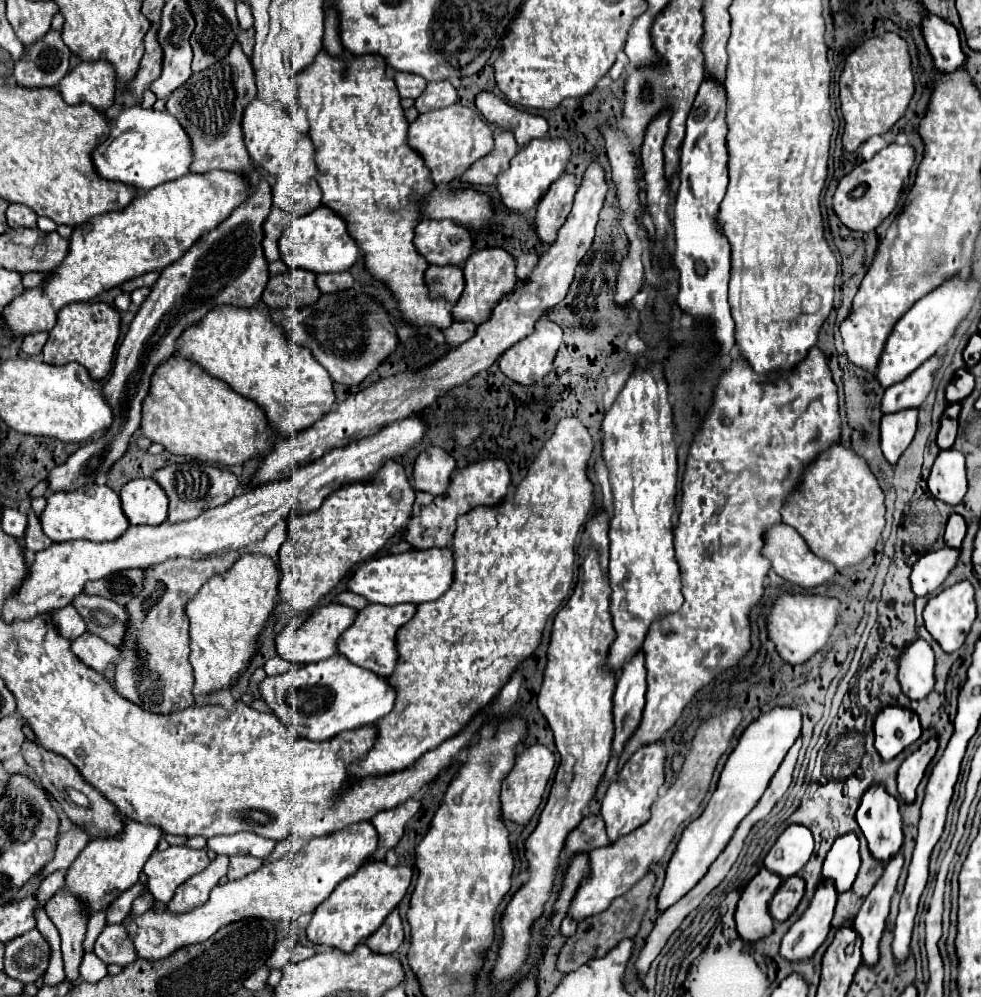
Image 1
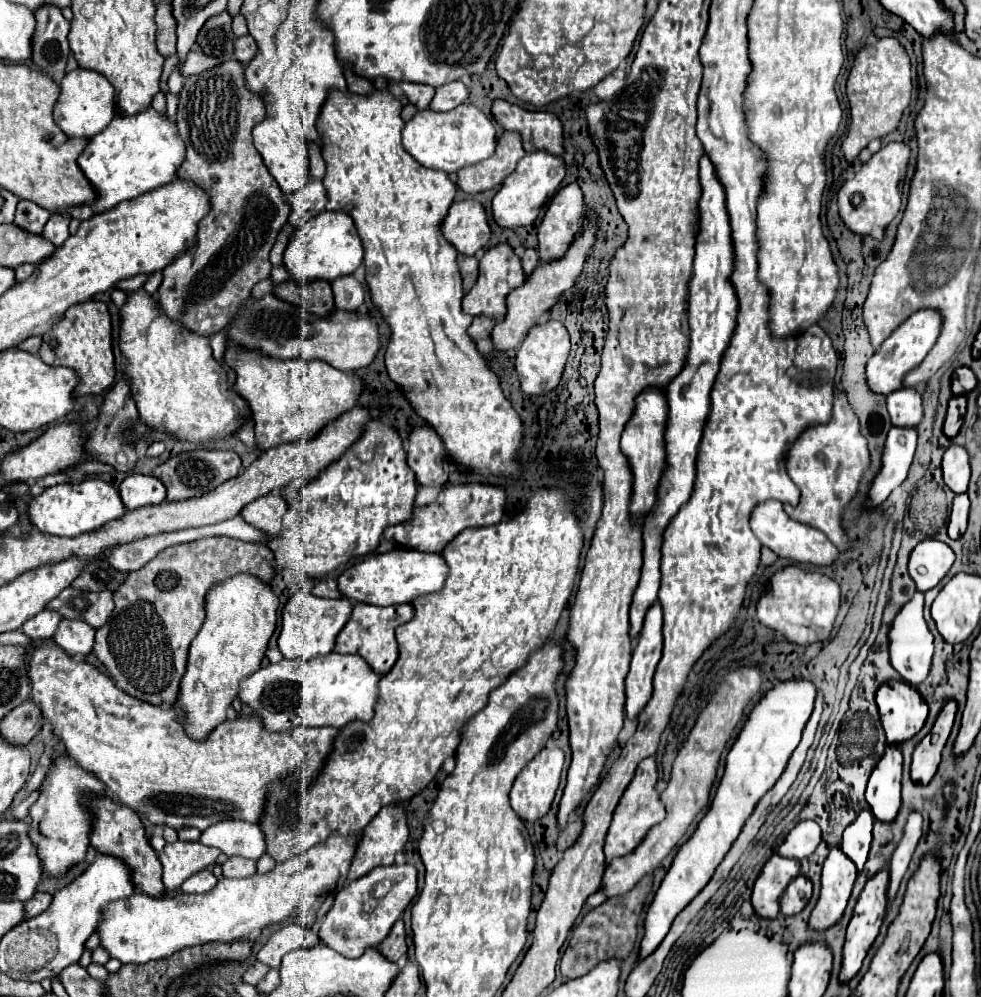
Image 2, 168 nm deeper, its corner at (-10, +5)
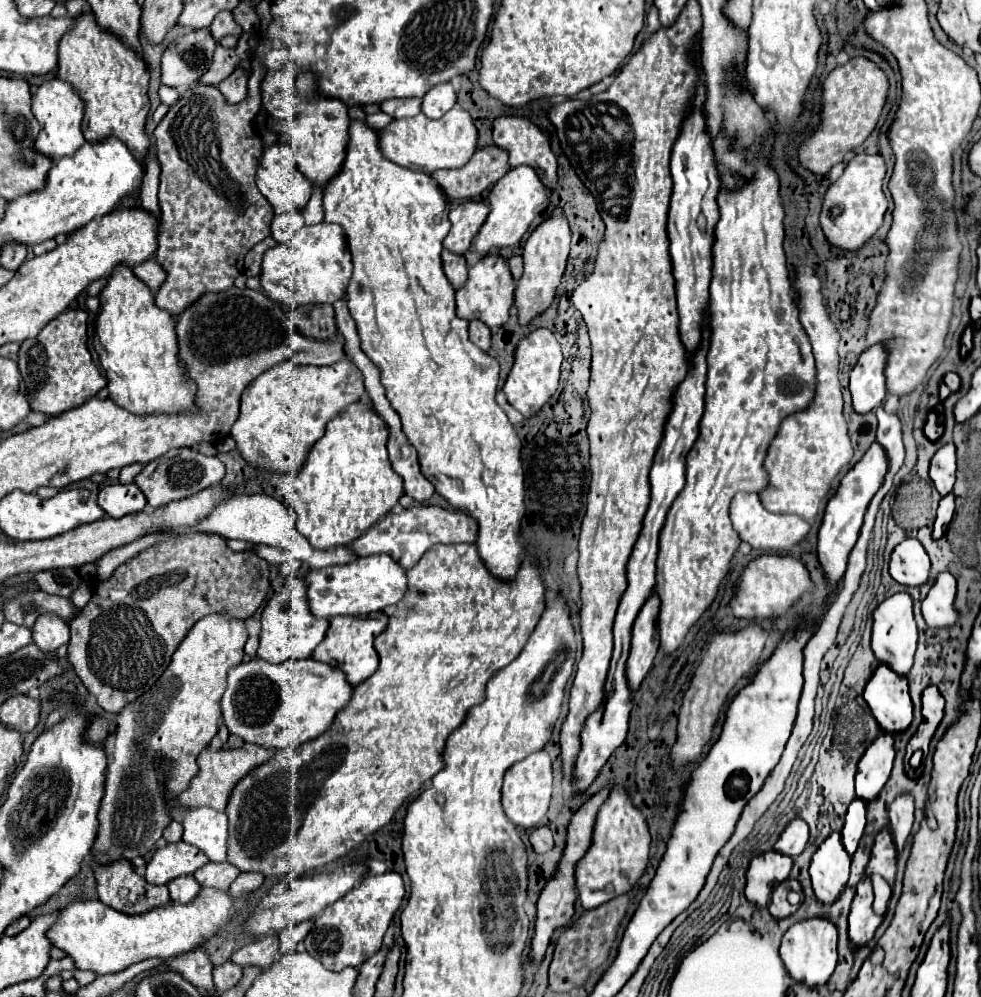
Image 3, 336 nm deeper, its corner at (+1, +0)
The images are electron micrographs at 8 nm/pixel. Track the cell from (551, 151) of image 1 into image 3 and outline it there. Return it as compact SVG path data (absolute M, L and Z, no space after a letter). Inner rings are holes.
M516 167L510 169L490 191L488 201L490 201L490 215L482 229L478 231L476 239L470 245L470 251L478 253L480 257L488 255L492 249L502 249L502 247L512 247L516 245L522 235L528 231L530 223L536 217L536 211L540 203L546 199L546 189L542 187L538 175L532 171L532 167Z

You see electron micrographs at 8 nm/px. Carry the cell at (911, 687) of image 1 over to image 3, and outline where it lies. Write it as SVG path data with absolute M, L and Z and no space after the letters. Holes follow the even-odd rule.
M896 593L882 601L874 613L874 627L872 627L872 651L880 663L888 663L898 675L908 675L916 651L918 629L912 613L912 597L908 593Z

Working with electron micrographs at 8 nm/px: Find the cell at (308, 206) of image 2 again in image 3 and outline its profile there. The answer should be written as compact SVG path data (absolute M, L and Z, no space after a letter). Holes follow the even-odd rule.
M296 213L296 215L276 215L272 219L272 239L276 243L288 243L298 233L298 229L302 225L304 225L302 213Z

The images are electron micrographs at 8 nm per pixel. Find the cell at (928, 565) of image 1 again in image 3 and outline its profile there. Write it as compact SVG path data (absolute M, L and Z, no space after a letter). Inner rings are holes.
M904 539L890 557L890 577L906 587L918 587L928 581L930 559L916 539Z

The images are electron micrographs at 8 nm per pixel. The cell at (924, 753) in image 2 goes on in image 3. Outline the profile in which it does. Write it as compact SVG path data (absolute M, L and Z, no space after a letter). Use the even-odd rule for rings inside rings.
M928 685L922 691L922 723L920 723L918 731L914 733L914 737L908 741L908 749L906 749L908 757L916 749L922 749L924 753L928 753L928 743L930 743L938 723L942 721L942 715L944 715L944 697L940 695L936 685Z

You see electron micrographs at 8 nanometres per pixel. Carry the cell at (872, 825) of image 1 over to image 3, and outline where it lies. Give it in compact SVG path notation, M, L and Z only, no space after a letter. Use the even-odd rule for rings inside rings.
M882 731L858 761L856 771L856 795L864 801L876 799L880 789L890 777L894 761L894 737Z

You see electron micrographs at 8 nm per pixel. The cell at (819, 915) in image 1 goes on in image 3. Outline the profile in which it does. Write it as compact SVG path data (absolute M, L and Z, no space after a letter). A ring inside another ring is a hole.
M832 831L826 841L818 847L810 863L812 887L820 903L834 903L844 891L852 857L842 845L842 835Z

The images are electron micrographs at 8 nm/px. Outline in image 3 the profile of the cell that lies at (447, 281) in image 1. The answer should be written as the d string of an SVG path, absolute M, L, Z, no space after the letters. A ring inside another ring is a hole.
M444 249L442 251L442 269L444 269L444 273L446 273L446 277L454 289L460 289L466 283L468 269L466 269L464 255L458 255L458 253Z

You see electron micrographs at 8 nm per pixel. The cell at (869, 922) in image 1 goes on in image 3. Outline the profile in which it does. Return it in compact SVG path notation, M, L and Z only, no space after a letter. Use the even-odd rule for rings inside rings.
M910 793L898 795L890 805L890 829L898 851L902 851L906 837L914 823L914 797Z

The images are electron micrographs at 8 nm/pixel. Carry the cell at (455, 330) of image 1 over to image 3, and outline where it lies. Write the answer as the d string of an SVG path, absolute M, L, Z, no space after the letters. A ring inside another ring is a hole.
M470 321L470 339L482 351L490 349L490 329L482 321Z

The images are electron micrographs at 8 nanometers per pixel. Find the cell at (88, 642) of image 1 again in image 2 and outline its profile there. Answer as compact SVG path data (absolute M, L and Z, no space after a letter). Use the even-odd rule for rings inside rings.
M63 620L59 624L59 630L55 632L55 642L65 648L69 654L91 654L95 646L95 628L87 626L87 622L75 622L75 620Z

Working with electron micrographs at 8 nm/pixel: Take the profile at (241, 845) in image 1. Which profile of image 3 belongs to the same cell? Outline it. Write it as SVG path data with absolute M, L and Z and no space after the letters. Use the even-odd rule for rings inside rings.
M194 807L182 815L184 835L182 839L188 845L204 851L210 861L226 861L226 837L228 837L228 819L224 813L212 807Z

